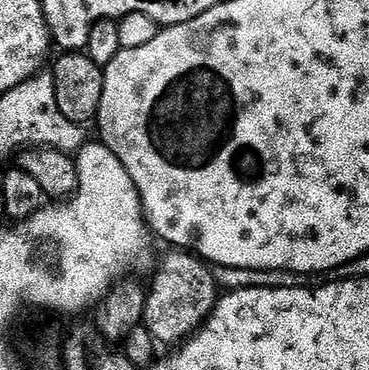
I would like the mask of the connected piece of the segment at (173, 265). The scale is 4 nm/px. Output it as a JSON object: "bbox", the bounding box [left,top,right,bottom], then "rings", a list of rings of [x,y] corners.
{"bbox":[143,250,219,346],"rings":[[[169,250],[161,260],[157,277],[147,288],[143,327],[158,345],[180,346],[204,326],[213,309],[217,307],[219,291],[214,269],[200,256],[188,250]]]}

